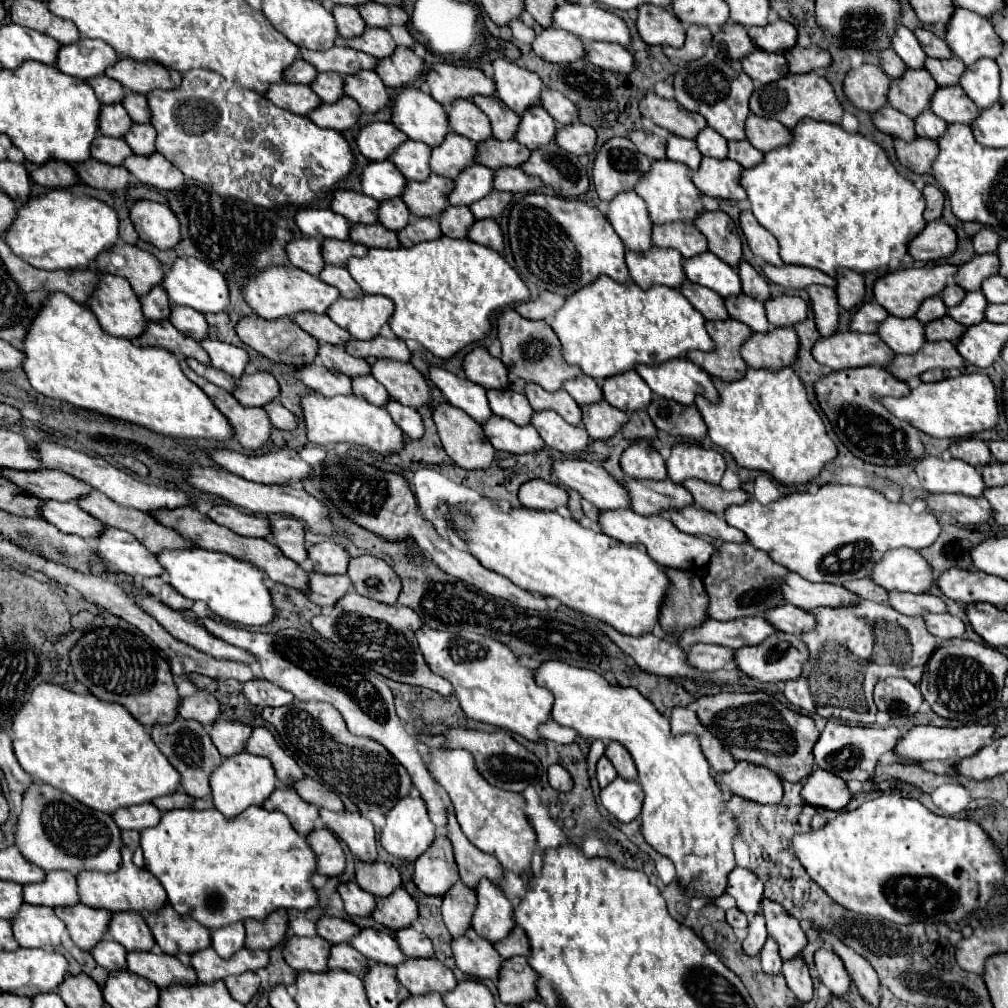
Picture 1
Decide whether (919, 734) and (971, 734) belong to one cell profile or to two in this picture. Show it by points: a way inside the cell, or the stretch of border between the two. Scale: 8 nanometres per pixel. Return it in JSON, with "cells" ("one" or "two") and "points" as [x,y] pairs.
{"cells":"one","points":[[945,740]]}

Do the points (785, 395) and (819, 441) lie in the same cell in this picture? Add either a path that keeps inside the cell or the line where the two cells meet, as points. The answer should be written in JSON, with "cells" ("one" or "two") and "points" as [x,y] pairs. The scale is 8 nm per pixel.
{"cells":"one","points":[[814,443]]}

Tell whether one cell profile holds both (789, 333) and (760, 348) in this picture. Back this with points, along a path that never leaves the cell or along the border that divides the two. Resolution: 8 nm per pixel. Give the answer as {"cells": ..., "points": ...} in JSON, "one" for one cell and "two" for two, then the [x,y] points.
{"cells":"one","points":[[773,340]]}

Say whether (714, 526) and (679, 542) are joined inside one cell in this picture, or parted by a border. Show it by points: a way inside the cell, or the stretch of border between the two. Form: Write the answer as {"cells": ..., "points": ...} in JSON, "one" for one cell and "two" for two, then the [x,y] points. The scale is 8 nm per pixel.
{"cells":"two","points":[[668,517],[670,518],[670,521],[672,521],[672,523],[676,525],[678,529],[680,529],[680,531],[713,542]]}

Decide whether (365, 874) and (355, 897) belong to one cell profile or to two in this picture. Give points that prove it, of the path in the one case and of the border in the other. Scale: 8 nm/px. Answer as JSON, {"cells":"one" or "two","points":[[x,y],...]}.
{"cells":"two","points":[[355,880],[356,883],[360,885],[362,889],[365,889],[366,891],[368,891],[368,893],[371,893],[374,897],[377,897],[377,900]]}

